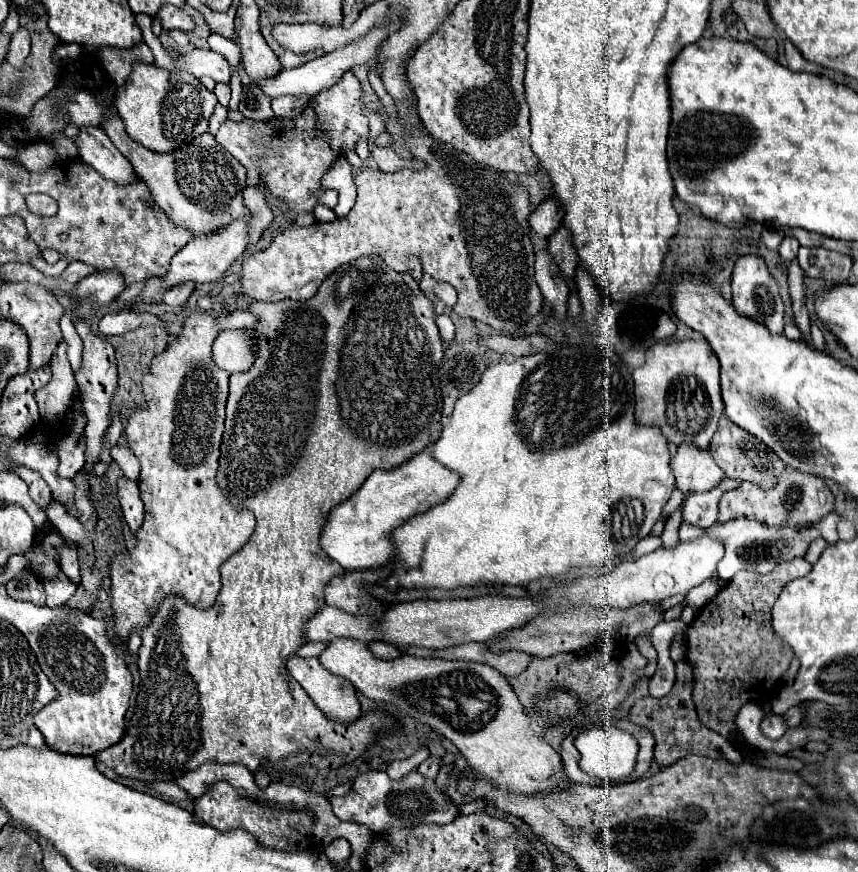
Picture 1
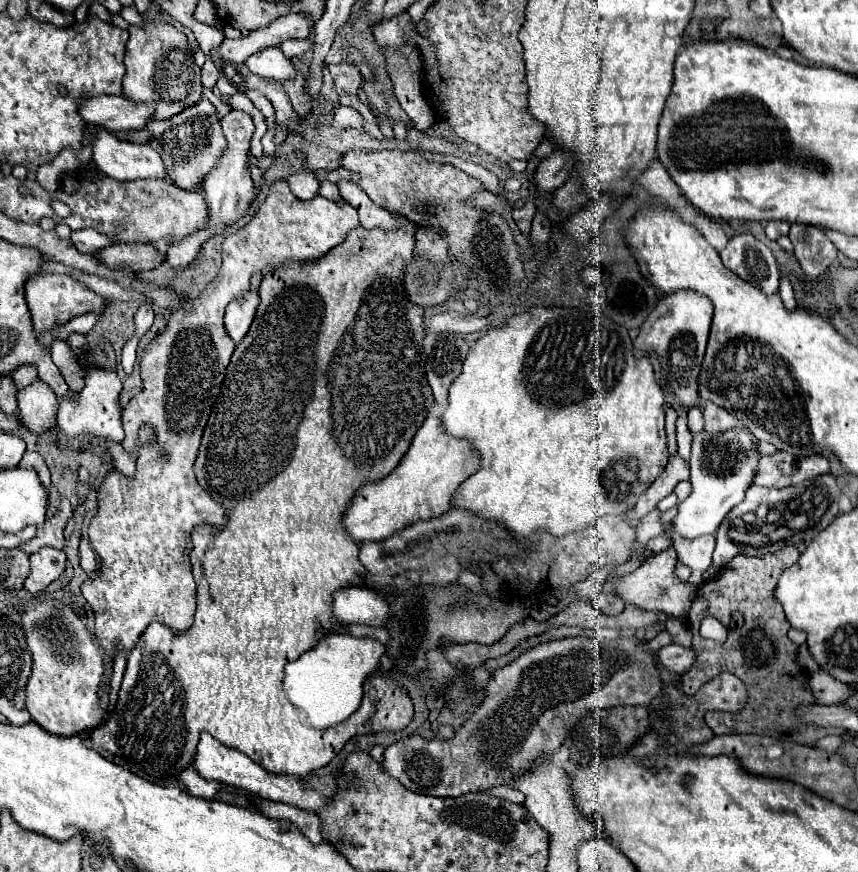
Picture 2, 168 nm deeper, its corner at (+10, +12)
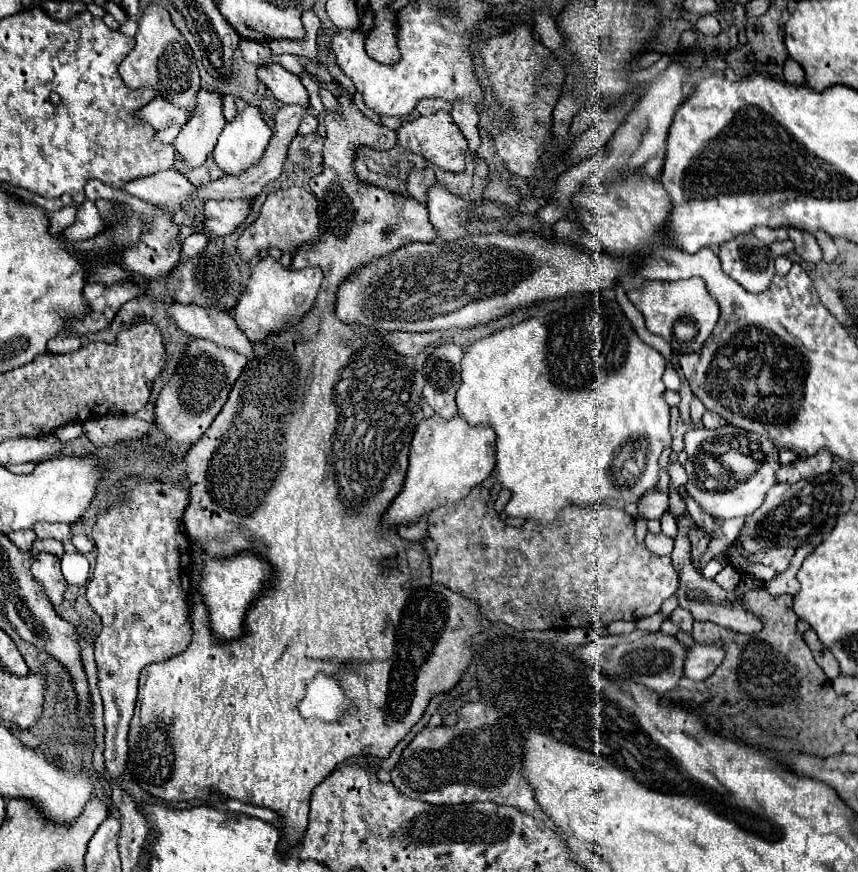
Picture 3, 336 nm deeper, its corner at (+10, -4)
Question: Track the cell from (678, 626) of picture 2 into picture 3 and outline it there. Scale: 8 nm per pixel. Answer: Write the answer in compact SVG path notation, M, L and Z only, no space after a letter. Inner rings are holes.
M677 608L673 614L671 614L671 620L675 620L679 626L681 626L681 630L685 630L685 632L691 632L691 626L693 626L693 614L691 612L685 612L683 608Z

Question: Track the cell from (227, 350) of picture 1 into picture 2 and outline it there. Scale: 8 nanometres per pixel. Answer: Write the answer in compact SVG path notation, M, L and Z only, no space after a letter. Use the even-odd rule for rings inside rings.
M247 292L241 300L237 302L231 302L225 310L225 316L223 316L223 324L225 324L225 330L227 330L227 336L239 344L243 340L243 336L247 334L253 318L255 318L255 310L257 310L257 304L259 304L259 296L253 294L253 292Z

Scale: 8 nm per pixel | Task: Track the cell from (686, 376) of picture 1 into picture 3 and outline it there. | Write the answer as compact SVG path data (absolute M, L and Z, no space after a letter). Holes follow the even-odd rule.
M689 278L689 280L677 280L677 282L659 282L659 280L643 280L643 284L639 288L633 288L627 292L629 300L635 304L635 308L645 316L645 324L647 324L647 330L653 332L653 334L659 334L663 336L665 340L673 340L673 326L675 322L679 322L681 316L689 316L695 320L695 326L697 326L697 344L687 344L681 346L681 344L671 344L671 346L677 346L673 350L677 350L679 354L685 354L685 352L697 352L701 350L701 346L705 344L705 340L709 338L709 334L713 332L717 320L719 320L719 308L717 308L717 300L713 300L713 296L709 296L709 290L705 288L705 282L701 278Z

